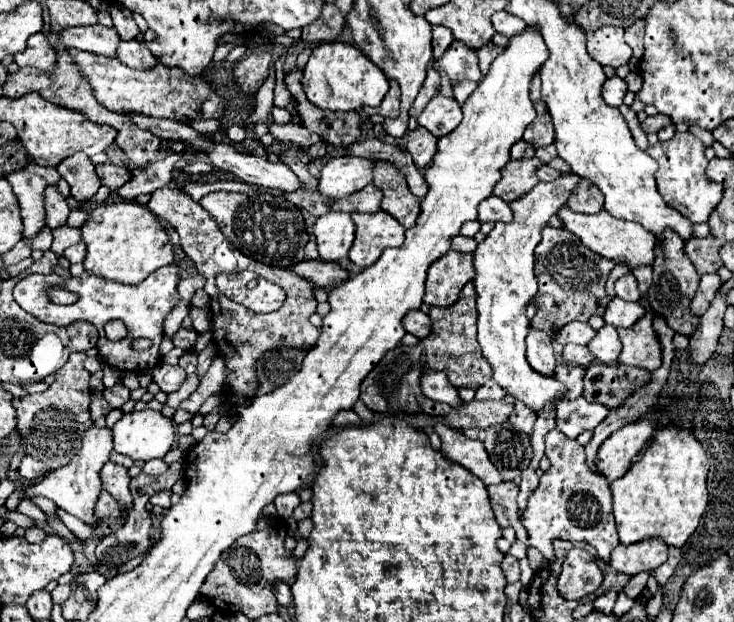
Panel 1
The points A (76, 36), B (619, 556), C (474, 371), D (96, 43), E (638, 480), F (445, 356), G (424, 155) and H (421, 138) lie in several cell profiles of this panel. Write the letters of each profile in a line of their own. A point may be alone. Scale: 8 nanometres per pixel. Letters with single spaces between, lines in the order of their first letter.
A D
B
C F
E
G H

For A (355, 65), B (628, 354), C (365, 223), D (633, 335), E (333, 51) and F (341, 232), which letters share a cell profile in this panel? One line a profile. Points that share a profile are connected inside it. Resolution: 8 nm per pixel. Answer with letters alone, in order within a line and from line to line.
A E
B D
C
F

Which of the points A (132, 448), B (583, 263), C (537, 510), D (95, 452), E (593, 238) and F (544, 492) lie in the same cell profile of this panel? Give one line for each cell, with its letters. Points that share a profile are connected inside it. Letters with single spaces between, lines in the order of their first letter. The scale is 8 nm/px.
A
B
C F
D
E

